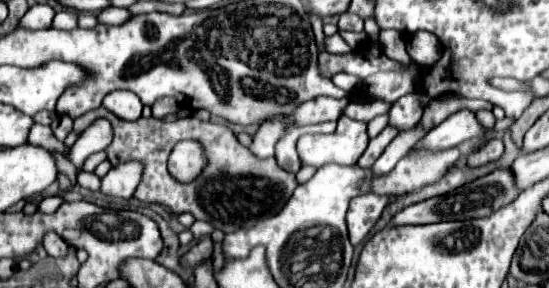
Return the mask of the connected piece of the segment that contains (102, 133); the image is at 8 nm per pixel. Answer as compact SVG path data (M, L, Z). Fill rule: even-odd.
M96 120L84 136L80 136L76 140L76 144L70 148L68 152L68 160L78 168L82 170L86 158L94 152L100 152L104 150L112 140L112 128L110 128L110 122L108 120Z

